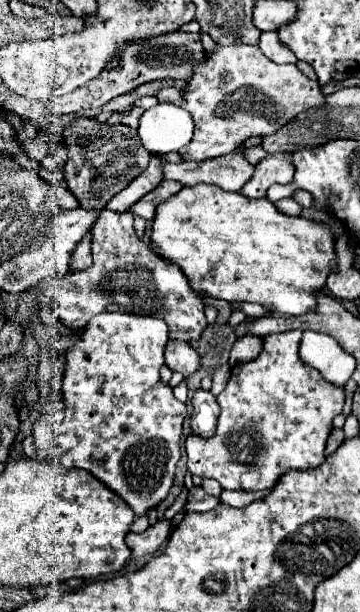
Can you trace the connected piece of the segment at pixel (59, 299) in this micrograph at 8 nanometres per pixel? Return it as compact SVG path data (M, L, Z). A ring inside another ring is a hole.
M104 209L102 213L100 213L100 217L98 217L98 223L94 225L94 229L92 229L92 257L94 257L94 263L92 263L92 267L88 267L86 271L78 271L78 273L72 273L72 275L66 275L66 277L62 277L62 279L52 279L52 281L42 281L42 285L48 289L48 293L50 293L50 297L54 299L54 309L56 309L56 313L58 313L58 317L60 317L60 321L66 325L66 327L70 327L70 329L80 329L80 327L84 327L88 321L90 321L90 317L94 317L94 315L98 315L98 313L104 313L104 311L124 311L124 313L132 313L132 315L154 315L154 317L160 317L160 319L164 319L166 323L168 323L168 337L170 339L178 339L178 341L192 341L192 339L200 339L202 337L202 333L204 333L204 329L208 327L208 323L206 323L206 317L204 317L204 303L202 303L202 299L190 289L190 285L188 285L188 279L180 273L180 269L176 269L176 265L170 265L170 263L166 263L164 259L160 259L142 239L138 239L136 237L136 233L134 233L134 229L132 229L132 215L128 213L128 211L124 211L124 213L112 213L112 211L108 211L108 209ZM98 259L124 259L124 267L116 267L116 261L114 261L114 267L108 267L108 271L104 269L104 267L96 267L96 261Z

